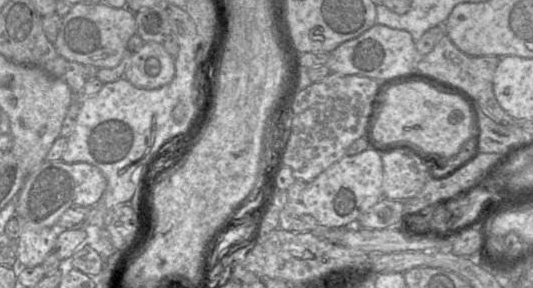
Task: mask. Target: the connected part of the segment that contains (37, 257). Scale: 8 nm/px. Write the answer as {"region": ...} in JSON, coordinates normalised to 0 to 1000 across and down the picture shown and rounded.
{"region":[[[103,788],[60,799],[47,792],[34,826],[34,899],[39,927],[77,920],[98,875],[107,837],[109,795]]]}

